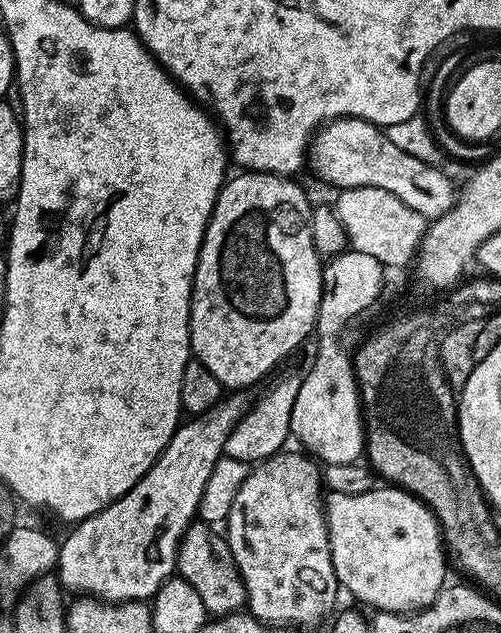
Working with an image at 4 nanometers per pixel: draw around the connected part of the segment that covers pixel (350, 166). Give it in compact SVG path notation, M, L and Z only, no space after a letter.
M337 117L334 121L322 124L321 128L313 134L309 147L307 150L307 165L308 168L313 168L313 173L317 177L322 177L329 185L334 185L334 190L340 191L343 189L354 189L355 187L379 187L383 191L391 191L391 195L395 195L395 199L401 200L403 203L407 203L407 207L411 207L411 211L419 211L419 215L423 215L427 219L434 217L442 217L444 213L453 206L453 202L456 201L458 190L453 189L453 181L442 170L443 168L436 165L428 165L427 162L421 162L419 159L415 159L412 155L407 155L402 148L395 147L391 143L391 139L388 138L386 130L370 123L370 121L364 121L358 117Z

